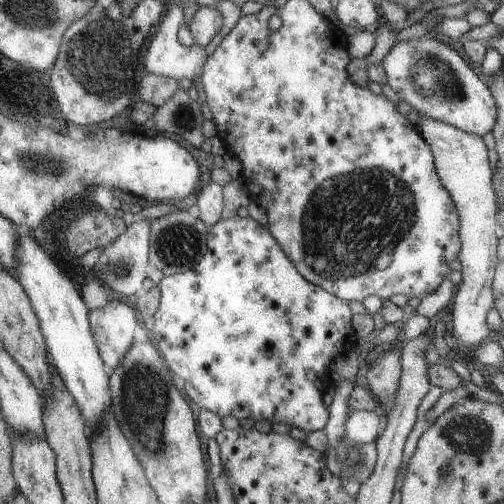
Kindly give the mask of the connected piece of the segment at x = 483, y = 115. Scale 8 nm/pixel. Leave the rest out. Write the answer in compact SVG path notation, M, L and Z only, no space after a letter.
M436 36L395 43L382 64L387 83L399 94L400 100L406 100L420 116L426 115L482 137L494 128L497 104L488 84L482 81L462 55Z

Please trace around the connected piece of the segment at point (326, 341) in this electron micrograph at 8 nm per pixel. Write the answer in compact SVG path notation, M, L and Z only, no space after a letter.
M237 214L232 218L224 219L213 224L208 229L207 249L204 258L189 271L165 275L158 284L161 290L160 302L154 316L154 325L149 331L150 337L156 342L156 348L161 352L166 364L174 374L175 385L184 390L201 409L208 409L218 416L235 416L252 418L256 420L269 420L272 424L285 422L292 428L302 428L304 432L324 429L329 419L329 413L323 406L328 401L330 392L334 386L331 377L332 360L340 357L346 348L348 335L353 332L353 315L348 301L342 300L321 286L308 282L296 265L286 256L280 243L272 236L266 226L260 225L256 220L249 217L239 217Z

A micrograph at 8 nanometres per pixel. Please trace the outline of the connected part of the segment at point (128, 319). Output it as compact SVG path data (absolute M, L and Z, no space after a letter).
M112 299L102 308L89 311L91 331L105 368L110 374L133 343L134 330L140 326L133 308Z

